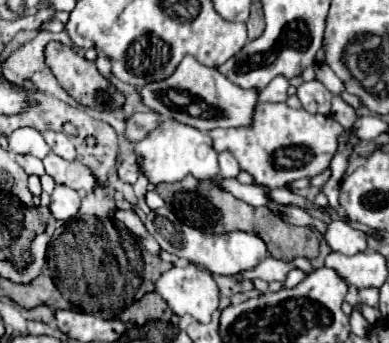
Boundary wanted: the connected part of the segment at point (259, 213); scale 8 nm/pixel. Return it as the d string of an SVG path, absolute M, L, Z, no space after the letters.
M192 175L178 183L160 183L156 185L156 191L160 197L166 201L166 207L186 225L206 231L206 233L226 233L226 231L248 231L256 233L258 237L264 239L268 245L268 253L274 259L280 261L294 261L296 257L306 257L306 259L316 259L320 243L312 227L294 227L288 225L282 217L272 213L268 207L250 207L248 203L236 199L232 193L226 189L214 185L214 181L204 179L198 181Z

